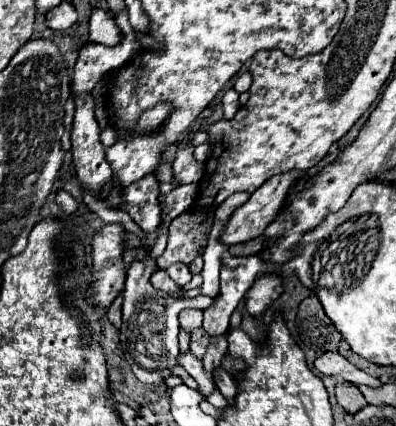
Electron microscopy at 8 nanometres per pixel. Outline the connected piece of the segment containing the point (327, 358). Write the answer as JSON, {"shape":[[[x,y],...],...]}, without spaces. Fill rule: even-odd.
{"shape":[[[326,351],[320,357],[316,357],[314,367],[324,373],[324,375],[338,375],[344,381],[350,381],[354,385],[370,385],[370,387],[378,387],[380,381],[370,377],[368,373],[364,373],[362,369],[354,367],[348,363],[348,359],[344,359],[338,351]]]}

